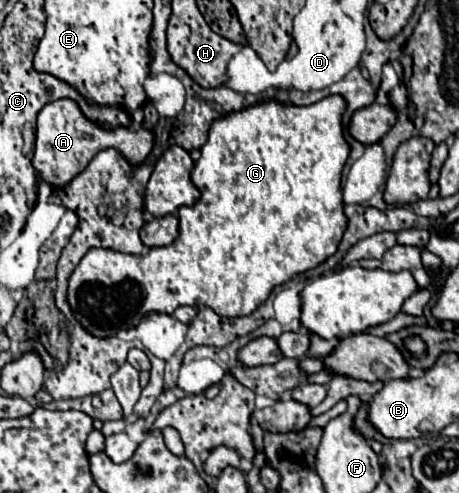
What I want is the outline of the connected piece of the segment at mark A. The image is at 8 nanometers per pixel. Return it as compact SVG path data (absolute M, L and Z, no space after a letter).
M58 99L48 103L40 113L38 113L38 123L36 123L36 151L34 151L34 167L40 171L42 179L48 181L54 189L64 187L74 175L86 169L90 159L108 147L114 147L132 165L138 165L146 159L146 155L152 151L154 145L154 133L146 127L140 127L138 131L132 131L130 127L112 127L104 129L102 125L90 121L76 101L72 99Z

